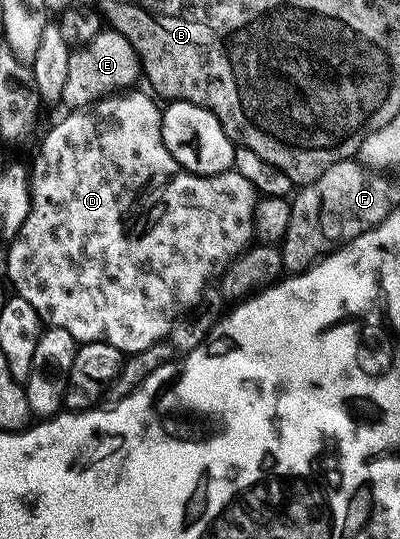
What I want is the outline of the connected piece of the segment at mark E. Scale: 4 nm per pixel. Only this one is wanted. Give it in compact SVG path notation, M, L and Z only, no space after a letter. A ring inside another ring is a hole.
M102 28L89 42L80 43L70 49L67 60L67 81L63 83L63 96L60 101L69 108L84 108L109 94L124 92L139 78L140 63L135 48L118 30Z

